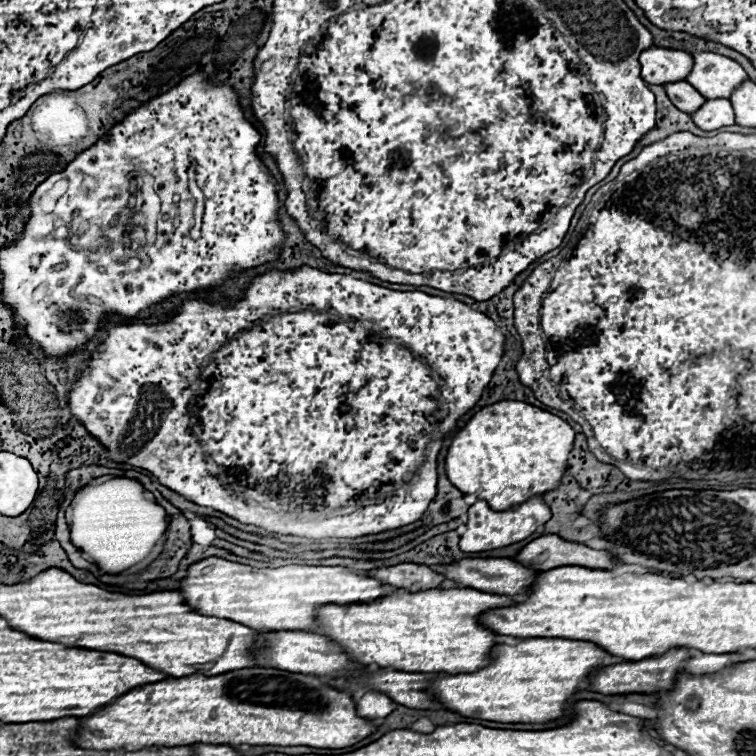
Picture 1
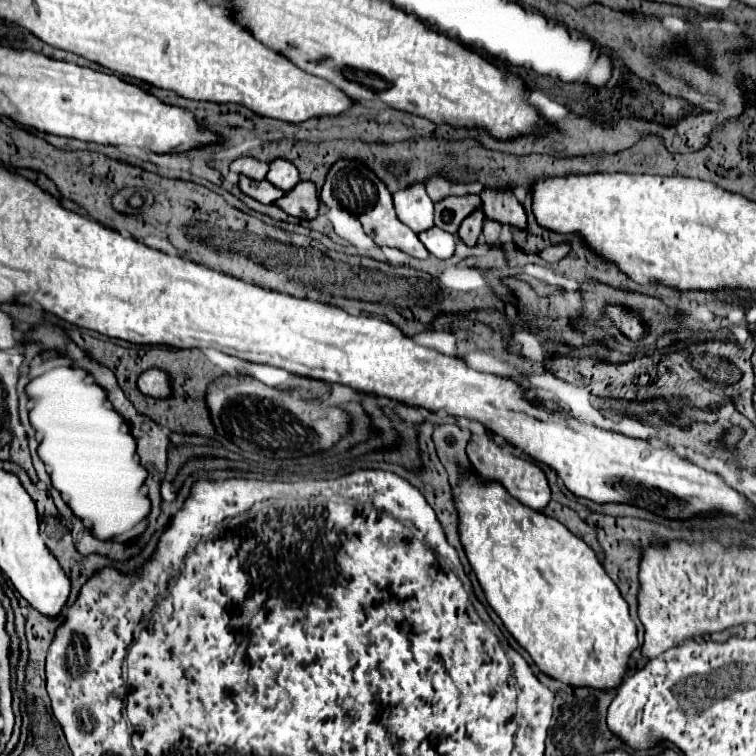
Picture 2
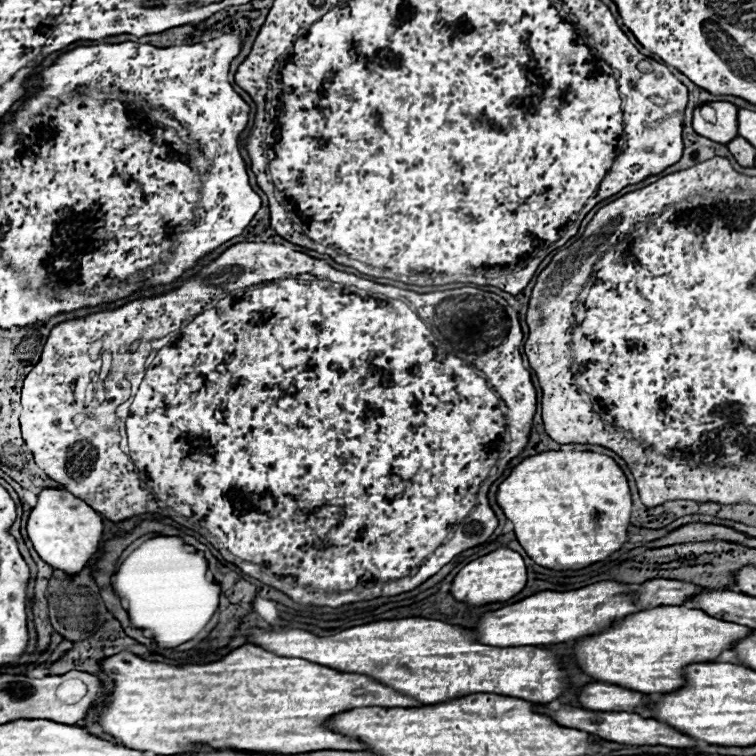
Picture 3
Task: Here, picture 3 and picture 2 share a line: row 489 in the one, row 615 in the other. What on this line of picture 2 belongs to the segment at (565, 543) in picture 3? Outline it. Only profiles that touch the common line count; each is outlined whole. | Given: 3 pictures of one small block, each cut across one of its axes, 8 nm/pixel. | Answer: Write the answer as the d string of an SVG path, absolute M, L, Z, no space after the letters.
M462 470L460 472L460 480L458 480L458 490L454 492L454 506L458 512L458 534L460 534L460 542L462 548L466 552L466 558L472 566L472 570L478 576L478 582L484 590L484 596L488 600L488 604L494 608L494 612L500 616L500 620L504 622L504 626L508 628L508 632L518 640L518 644L532 656L532 660L538 664L538 668L554 678L558 678L560 682L572 684L572 686L596 686L596 688L616 688L622 682L622 676L626 672L626 664L628 658L632 654L634 648L638 648L638 638L636 638L636 624L632 622L630 614L628 614L628 604L622 598L620 590L616 588L616 584L612 582L612 578L606 574L606 570L602 568L598 556L594 554L594 550L580 540L578 536L574 536L566 526L562 526L560 522L556 522L552 516L546 516L544 512L536 512L524 504L520 504L514 496L508 494L508 490L496 482L496 480L484 480L482 476L476 476L476 470Z

